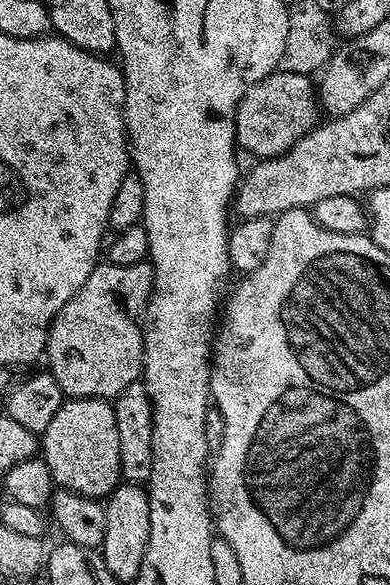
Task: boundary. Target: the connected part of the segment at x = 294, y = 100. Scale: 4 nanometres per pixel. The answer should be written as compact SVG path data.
M277 71L254 83L242 95L236 108L236 144L253 153L253 158L267 159L282 155L294 143L305 137L318 124L322 110L318 104L318 89L306 74Z

